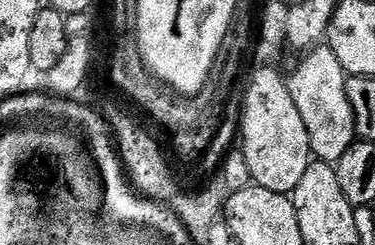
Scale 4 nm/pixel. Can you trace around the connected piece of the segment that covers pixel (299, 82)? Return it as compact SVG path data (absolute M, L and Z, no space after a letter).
M322 43L302 57L305 58L298 63L297 70L287 77L291 99L295 99L295 107L299 107L299 116L307 127L314 158L335 163L358 140L355 111L351 111L351 99L347 99L347 74L328 44Z

